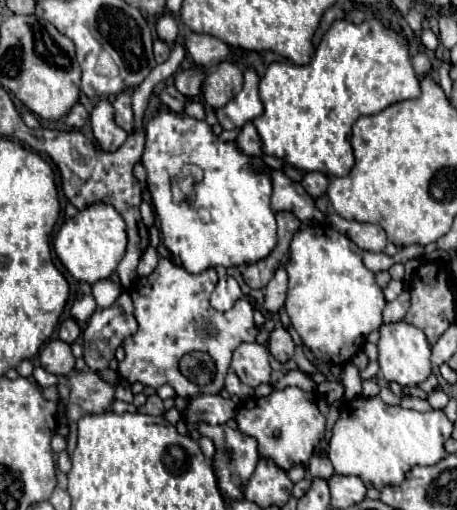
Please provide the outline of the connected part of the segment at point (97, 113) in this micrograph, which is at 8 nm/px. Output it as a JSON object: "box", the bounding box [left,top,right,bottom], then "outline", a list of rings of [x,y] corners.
{"box":[90,101,128,151],"outline":[[[110,101],[96,103],[90,115],[90,123],[92,123],[96,141],[100,143],[100,149],[104,151],[116,151],[128,137],[128,133],[116,125],[114,107]]]}

